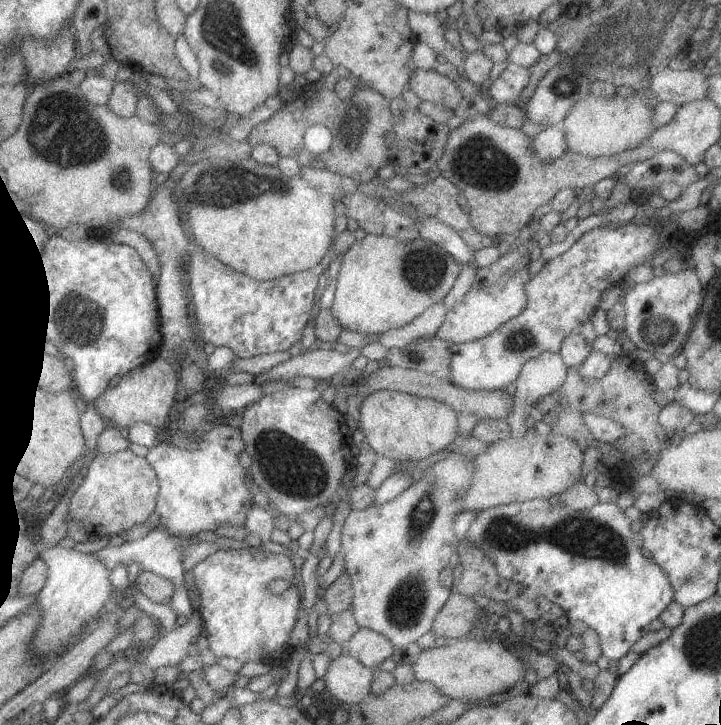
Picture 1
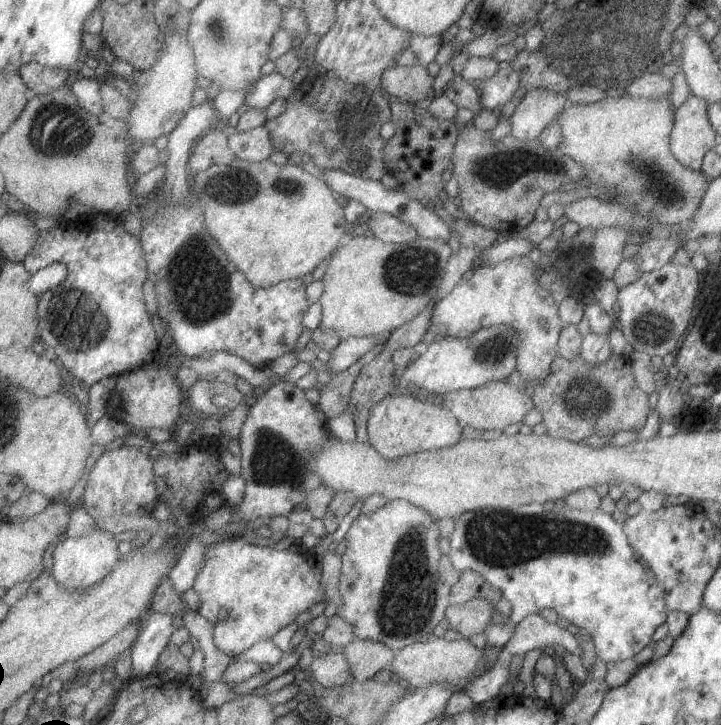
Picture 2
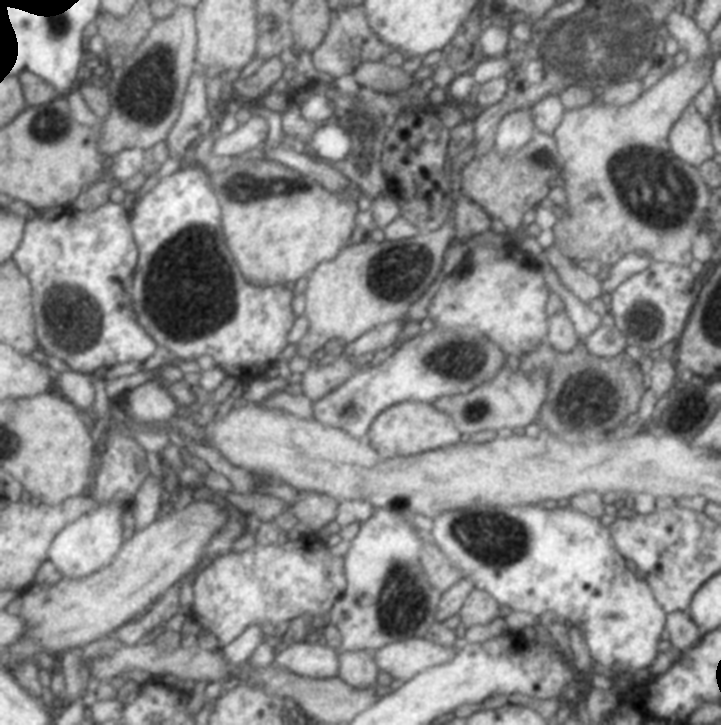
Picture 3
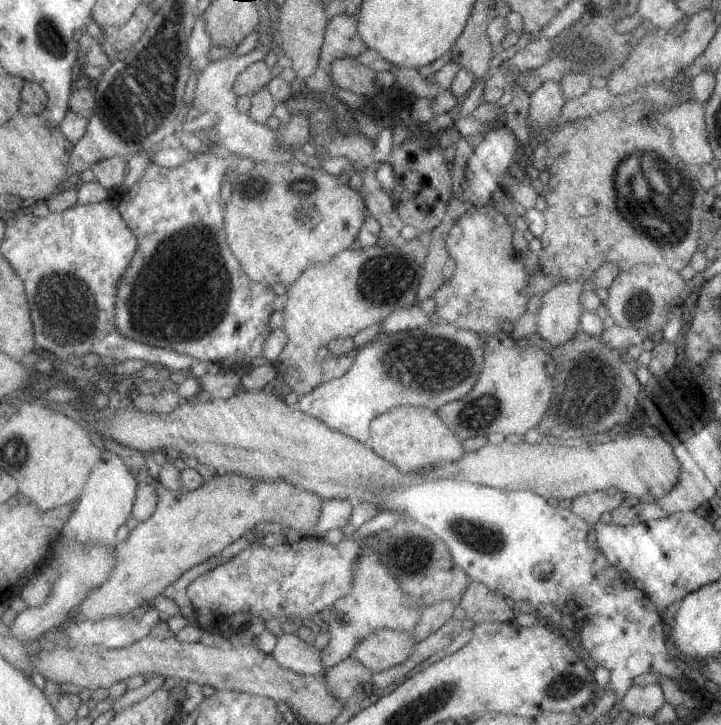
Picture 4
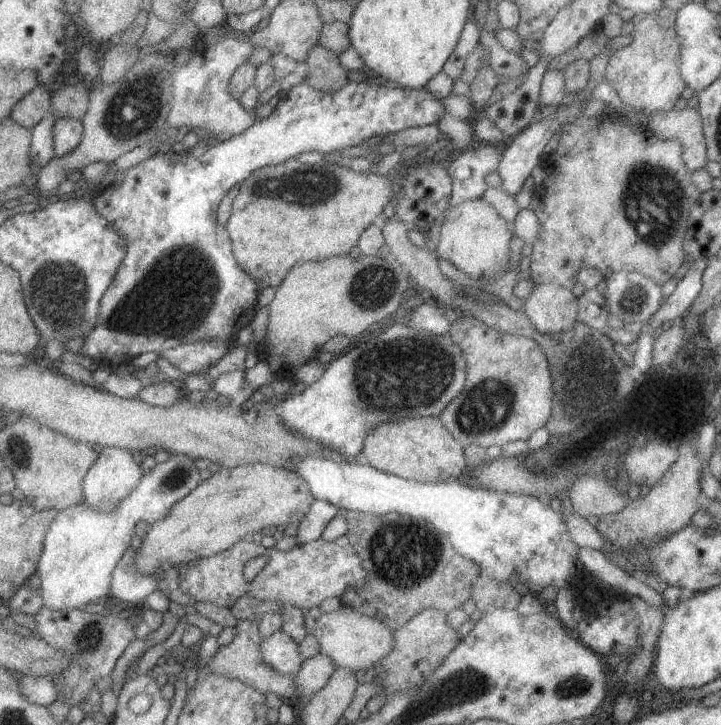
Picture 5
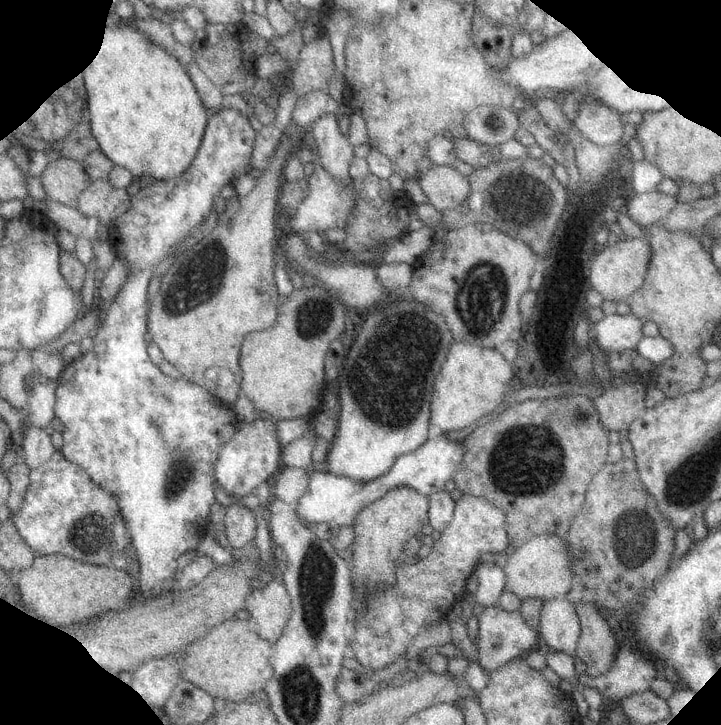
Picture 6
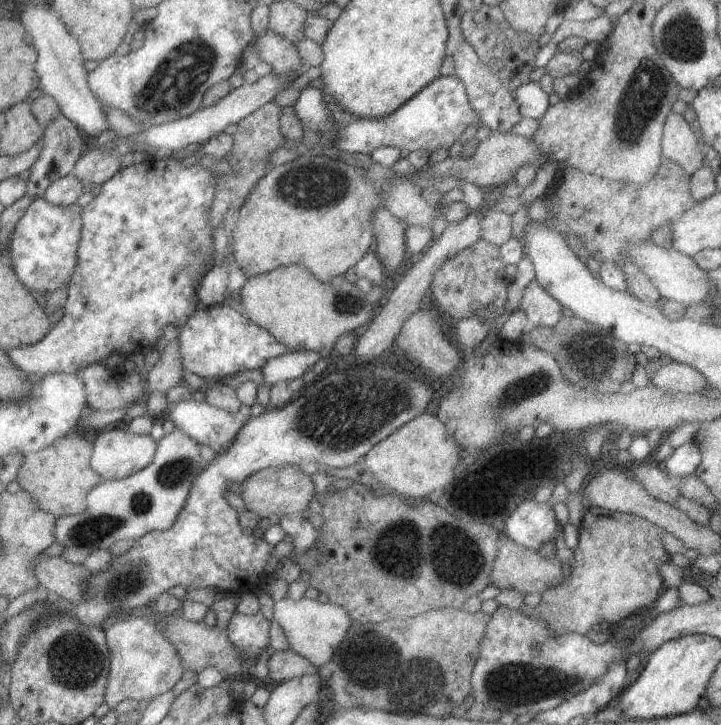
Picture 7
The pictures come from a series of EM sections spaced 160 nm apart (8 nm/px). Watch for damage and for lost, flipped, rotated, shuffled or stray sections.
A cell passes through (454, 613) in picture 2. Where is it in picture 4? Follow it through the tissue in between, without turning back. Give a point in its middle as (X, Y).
(480, 603)

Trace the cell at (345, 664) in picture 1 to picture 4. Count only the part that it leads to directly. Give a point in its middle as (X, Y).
(291, 652)

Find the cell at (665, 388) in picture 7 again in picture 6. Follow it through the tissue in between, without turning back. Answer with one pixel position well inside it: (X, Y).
(599, 125)

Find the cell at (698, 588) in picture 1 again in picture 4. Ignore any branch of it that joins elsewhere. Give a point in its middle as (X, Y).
(673, 556)

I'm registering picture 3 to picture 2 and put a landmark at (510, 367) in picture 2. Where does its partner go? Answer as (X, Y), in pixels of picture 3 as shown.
(510, 367)

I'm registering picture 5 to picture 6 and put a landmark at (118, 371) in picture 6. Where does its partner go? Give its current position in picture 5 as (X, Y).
(189, 191)

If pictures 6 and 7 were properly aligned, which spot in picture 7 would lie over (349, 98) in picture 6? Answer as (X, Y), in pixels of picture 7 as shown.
(547, 174)

